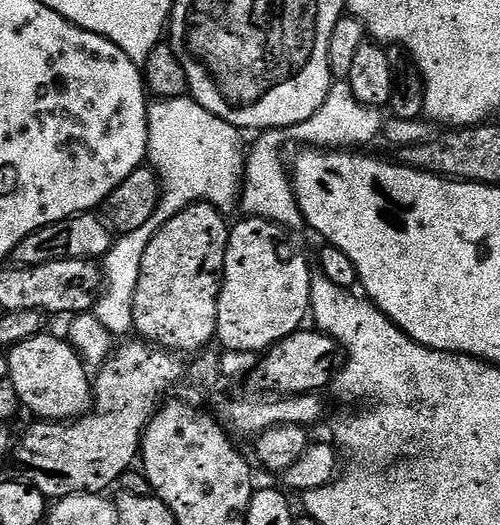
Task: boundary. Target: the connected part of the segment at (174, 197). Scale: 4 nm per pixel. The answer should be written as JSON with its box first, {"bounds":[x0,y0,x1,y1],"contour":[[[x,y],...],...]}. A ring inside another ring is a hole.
{"bounds":[93,96,245,336],"contour":[[[190,96],[161,98],[148,105],[146,161],[159,177],[159,187],[163,189],[163,196],[159,200],[157,212],[149,216],[147,223],[142,228],[137,228],[137,232],[118,235],[112,241],[110,252],[101,259],[103,284],[99,297],[95,299],[93,313],[112,335],[120,336],[127,333],[130,335],[134,331],[133,296],[137,292],[137,276],[141,276],[141,260],[145,257],[145,248],[149,248],[149,240],[153,240],[155,233],[173,216],[177,216],[177,212],[198,202],[207,202],[225,216],[231,216],[231,213],[237,210],[237,203],[240,201],[241,171],[244,169],[245,161],[245,144],[243,148],[243,142],[239,137],[241,131],[238,126],[213,116]]]}

